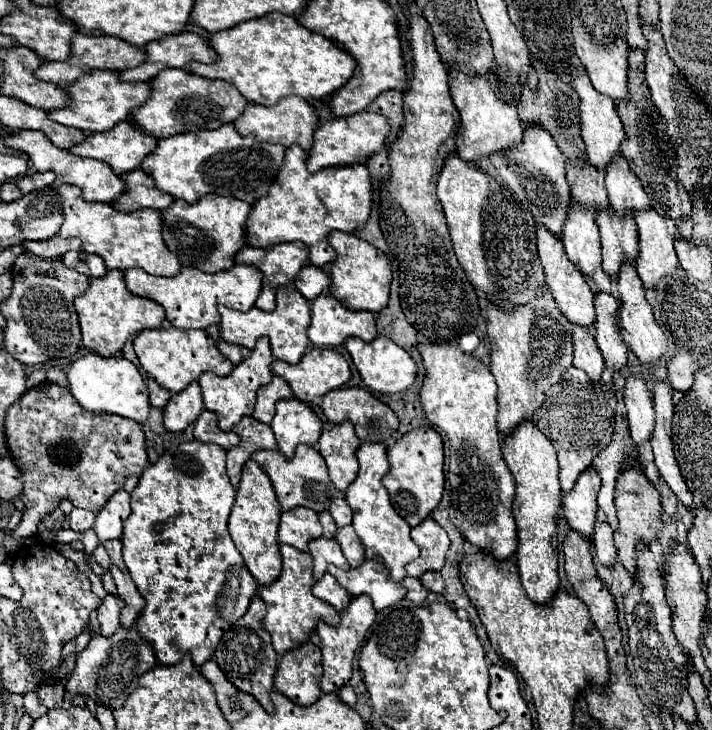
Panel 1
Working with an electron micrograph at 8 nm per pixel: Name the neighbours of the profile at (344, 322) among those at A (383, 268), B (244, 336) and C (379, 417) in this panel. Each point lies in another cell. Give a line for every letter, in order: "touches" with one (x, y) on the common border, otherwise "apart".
A: touches (347, 307)
B: touches (309, 325)
C: apart

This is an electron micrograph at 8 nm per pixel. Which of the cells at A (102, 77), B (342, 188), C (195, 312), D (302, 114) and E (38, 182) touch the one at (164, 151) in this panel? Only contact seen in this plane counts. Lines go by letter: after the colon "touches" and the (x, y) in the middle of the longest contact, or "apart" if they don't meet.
A: apart
B: touches (275, 179)
C: apart
D: touches (256, 138)
E: apart

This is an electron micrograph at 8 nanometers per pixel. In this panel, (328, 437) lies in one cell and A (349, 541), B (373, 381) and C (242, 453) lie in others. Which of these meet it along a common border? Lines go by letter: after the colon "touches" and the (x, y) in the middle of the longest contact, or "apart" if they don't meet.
A: apart
B: apart
C: apart

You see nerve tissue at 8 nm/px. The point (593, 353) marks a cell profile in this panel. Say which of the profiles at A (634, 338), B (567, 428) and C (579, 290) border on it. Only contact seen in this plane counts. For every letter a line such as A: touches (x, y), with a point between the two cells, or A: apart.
A: apart
B: touches (587, 374)
C: touches (583, 326)

